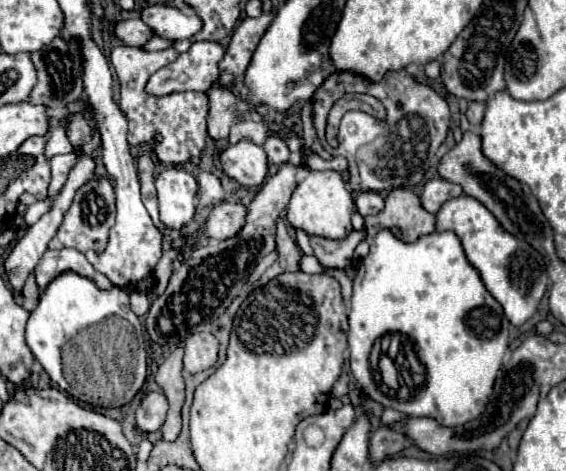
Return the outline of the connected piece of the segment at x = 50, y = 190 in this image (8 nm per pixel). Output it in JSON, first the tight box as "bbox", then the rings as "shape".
{"bbox":[47,153,77,199],"shape":[[[75,153],[51,157],[51,161],[49,161],[51,163],[51,183],[47,187],[47,199],[53,199],[61,191],[63,183],[67,181],[67,173],[75,165],[75,161],[77,161]]]}

